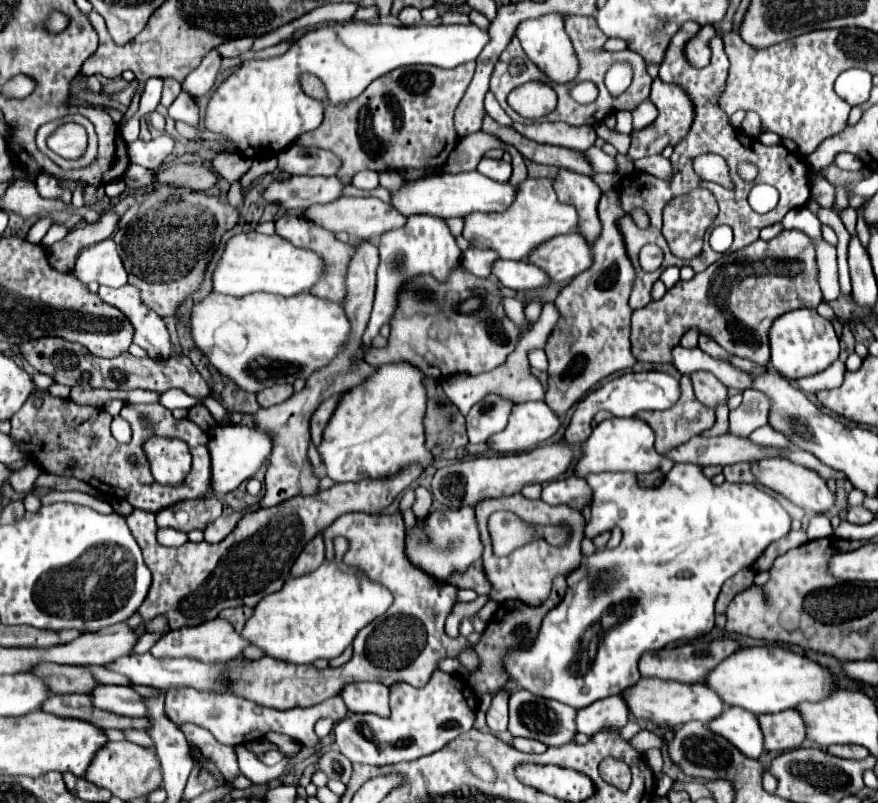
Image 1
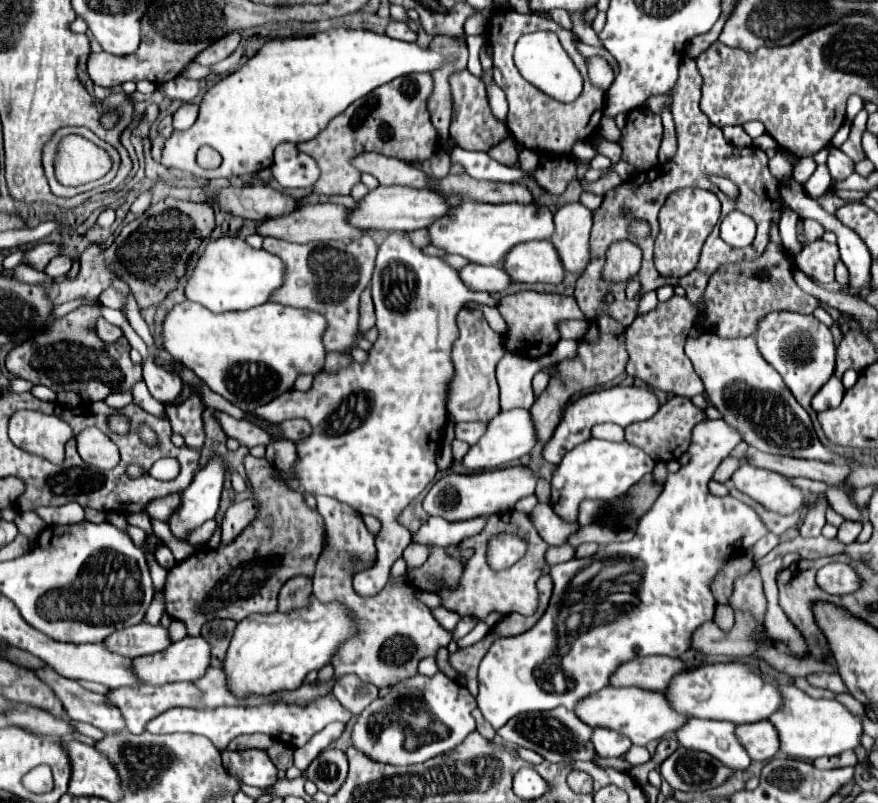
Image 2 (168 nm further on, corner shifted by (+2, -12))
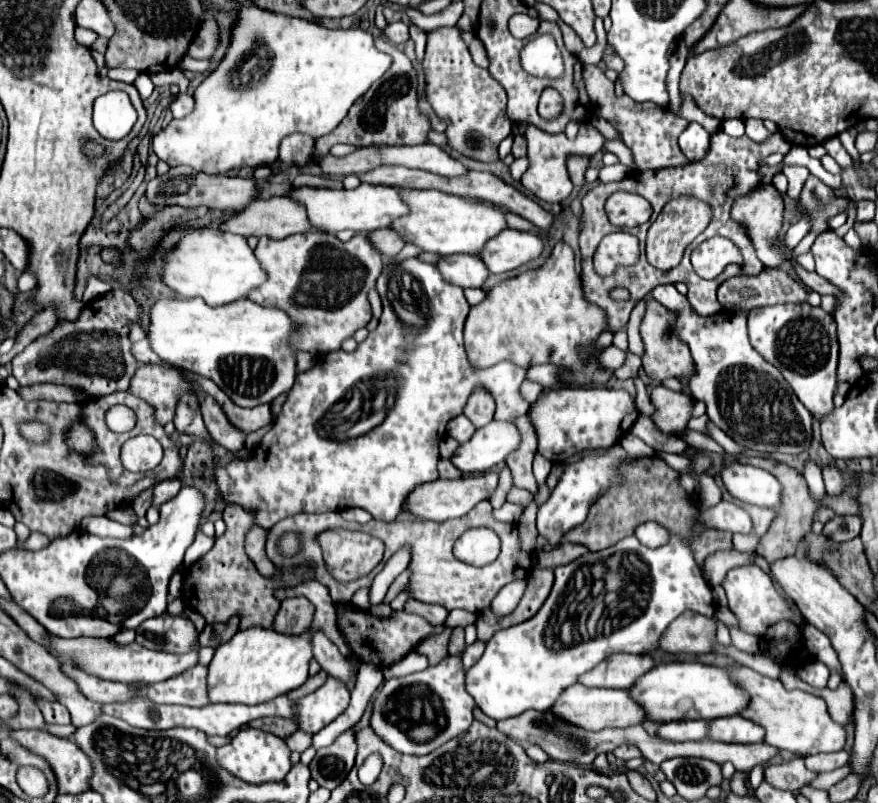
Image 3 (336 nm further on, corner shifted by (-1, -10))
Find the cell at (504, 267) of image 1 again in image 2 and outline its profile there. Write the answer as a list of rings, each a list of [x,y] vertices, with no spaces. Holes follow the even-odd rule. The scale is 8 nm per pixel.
[[[469,263],[469,267],[465,267],[465,271],[461,271],[459,275],[461,279],[465,279],[467,287],[487,293],[499,293],[513,283],[513,279],[503,267],[485,267],[485,265]]]

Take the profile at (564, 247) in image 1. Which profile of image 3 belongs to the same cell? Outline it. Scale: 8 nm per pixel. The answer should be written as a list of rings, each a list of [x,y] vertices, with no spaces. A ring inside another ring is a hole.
[[[502,229],[498,235],[486,241],[478,257],[484,261],[490,273],[504,273],[536,259],[540,251],[542,251],[540,235]]]

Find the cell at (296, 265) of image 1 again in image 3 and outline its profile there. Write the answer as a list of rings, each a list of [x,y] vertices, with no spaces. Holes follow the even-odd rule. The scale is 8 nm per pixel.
[[[192,229],[164,253],[160,279],[180,297],[200,297],[208,305],[218,307],[246,297],[250,289],[264,283],[264,271],[248,247],[246,237],[224,233],[220,229]]]

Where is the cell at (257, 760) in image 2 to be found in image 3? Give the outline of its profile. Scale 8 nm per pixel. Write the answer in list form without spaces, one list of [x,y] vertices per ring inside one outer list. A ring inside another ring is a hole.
[[[254,727],[238,731],[230,743],[216,749],[216,757],[218,757],[218,763],[222,769],[226,769],[234,777],[238,777],[246,783],[254,783],[254,785],[268,783],[268,781],[282,781],[292,767],[290,749],[288,749],[286,741],[272,733],[266,733],[262,729],[254,729]]]

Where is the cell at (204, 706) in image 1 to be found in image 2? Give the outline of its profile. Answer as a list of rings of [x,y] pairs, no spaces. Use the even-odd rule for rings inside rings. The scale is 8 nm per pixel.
[[[327,695],[325,699],[317,699],[313,707],[305,707],[305,711],[297,711],[297,707],[221,707],[221,709],[169,709],[157,719],[153,719],[147,727],[149,733],[193,733],[207,737],[219,751],[225,751],[227,745],[239,737],[239,735],[253,735],[253,733],[265,733],[273,739],[287,743],[291,741],[291,747],[303,747],[315,733],[319,733],[323,727],[327,727],[333,721],[347,723],[351,715],[333,699],[333,695]]]

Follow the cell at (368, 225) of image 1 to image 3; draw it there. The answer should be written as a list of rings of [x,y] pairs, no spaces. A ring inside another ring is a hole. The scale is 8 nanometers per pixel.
[[[270,197],[270,199],[256,199],[252,203],[248,203],[242,211],[238,211],[236,215],[232,215],[230,219],[226,219],[224,223],[220,223],[222,231],[230,231],[230,233],[238,233],[244,237],[272,237],[272,239],[284,239],[286,235],[294,235],[294,233],[302,233],[302,231],[314,231],[308,217],[306,217],[306,209],[298,203],[294,203],[288,197]]]

